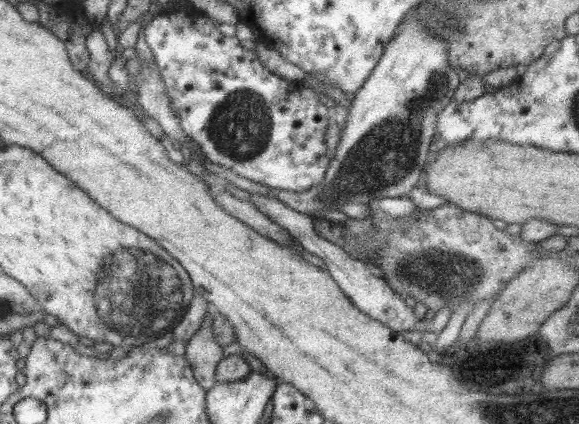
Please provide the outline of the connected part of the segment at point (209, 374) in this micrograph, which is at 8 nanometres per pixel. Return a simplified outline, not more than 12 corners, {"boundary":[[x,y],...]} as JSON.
{"boundary":[[208,310],[201,327],[187,340],[185,360],[204,390],[216,384],[223,359],[213,337]]}

